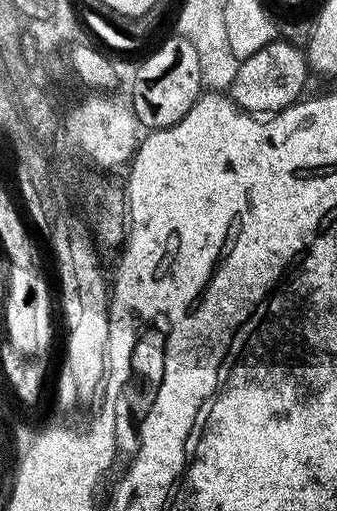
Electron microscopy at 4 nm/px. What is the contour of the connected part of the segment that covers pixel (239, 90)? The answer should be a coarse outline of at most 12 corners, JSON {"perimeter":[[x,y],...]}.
{"perimeter":[[274,41],[238,62],[228,94],[276,113],[302,98],[306,52]]}

